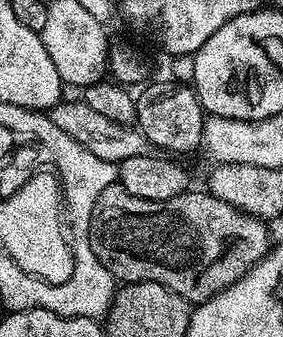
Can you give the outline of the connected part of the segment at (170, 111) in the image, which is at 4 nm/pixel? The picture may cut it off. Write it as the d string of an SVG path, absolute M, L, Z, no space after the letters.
M168 82L169 84L153 84L140 89L137 101L136 127L149 139L154 149L165 154L177 154L173 152L193 152L200 149L203 144L203 130L205 129L206 111L201 107L201 100L196 91L188 83Z

